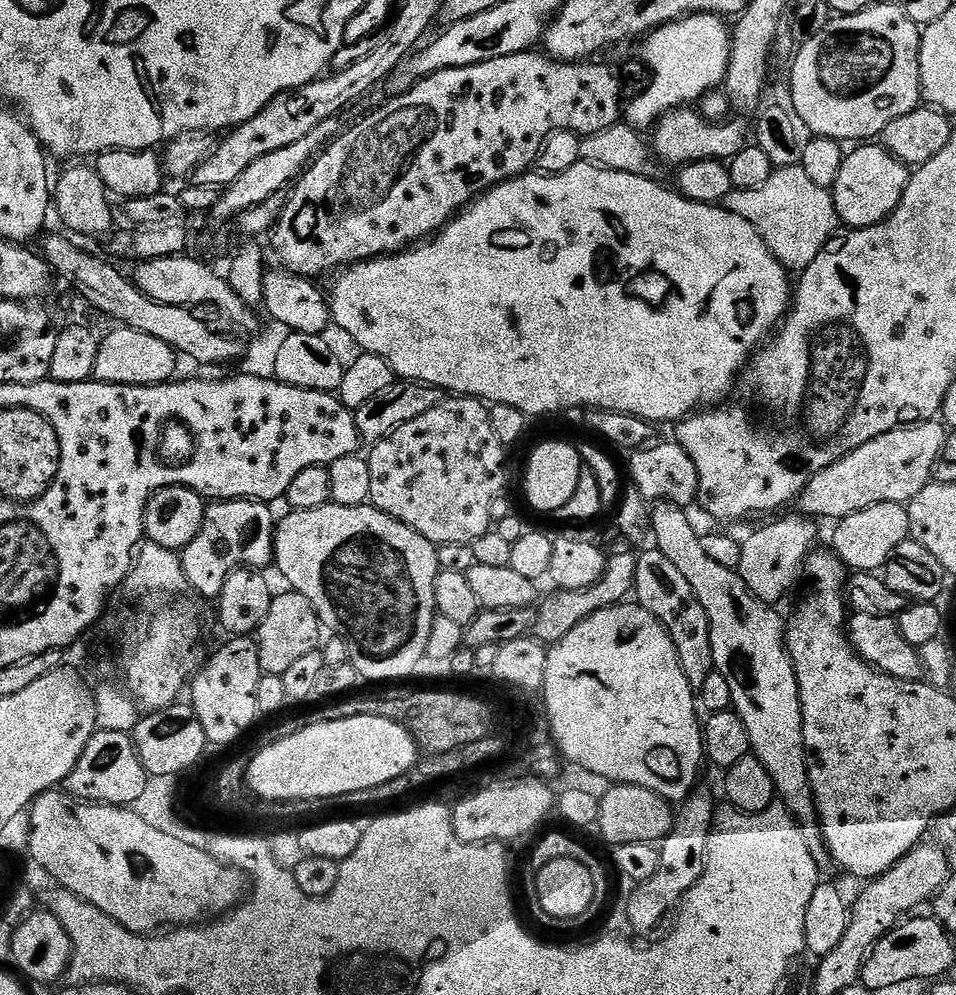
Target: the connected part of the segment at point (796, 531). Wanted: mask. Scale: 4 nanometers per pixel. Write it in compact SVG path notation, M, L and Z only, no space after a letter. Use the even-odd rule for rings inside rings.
M803 515L788 516L777 524L768 524L748 537L743 537L740 549L742 562L739 573L746 586L760 600L773 606L779 605L779 600L788 592L788 587L801 575L802 569L810 555L817 547L816 528L811 519Z

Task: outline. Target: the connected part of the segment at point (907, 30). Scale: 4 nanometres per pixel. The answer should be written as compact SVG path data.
M882 2L858 14L836 16L829 20L822 34L814 34L814 38L803 41L797 47L790 63L792 69L792 77L788 80L788 88L792 91L790 108L797 121L807 131L809 128L813 137L825 140L868 142L879 137L886 130L886 126L894 122L894 118L902 118L902 114L910 114L915 108L921 107L921 35L921 25L910 22L910 18L902 14L902 10L895 2Z

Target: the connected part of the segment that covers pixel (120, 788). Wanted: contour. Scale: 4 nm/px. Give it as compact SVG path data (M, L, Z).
M97 730L90 738L86 750L82 750L78 766L74 766L68 775L66 788L80 802L132 806L141 797L148 780L149 774L138 758L136 745L132 743L129 733Z

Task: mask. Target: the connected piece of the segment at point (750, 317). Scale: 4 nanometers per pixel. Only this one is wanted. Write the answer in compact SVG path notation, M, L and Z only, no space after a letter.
M581 162L570 166L570 170L559 172L553 176L547 175L539 170L529 170L522 176L516 176L513 180L507 180L497 186L490 188L482 196L477 196L463 212L452 217L439 232L423 242L403 251L393 252L390 256L377 256L374 260L362 260L358 264L345 267L343 271L335 277L336 285L330 288L330 307L332 310L332 323L337 324L346 334L350 334L353 345L364 352L374 354L378 358L388 361L393 373L400 380L415 380L418 384L429 384L435 388L443 388L445 393L456 396L470 396L474 400L483 400L489 405L501 404L502 406L514 406L514 410L522 410L522 414L529 418L535 416L548 416L551 412L560 412L563 408L580 408L579 410L599 410L602 412L625 412L634 414L643 420L661 422L660 420L672 420L679 422L703 409L705 406L716 406L729 399L734 385L744 367L748 363L753 352L761 347L769 339L770 333L783 321L794 295L793 285L788 285L790 273L783 268L774 258L774 254L766 246L766 242L746 222L746 218L738 218L730 210L714 204L699 204L693 200L687 200L680 195L679 191L671 187L663 188L660 184L655 184L644 174L630 174L629 172L619 172L609 168L599 168L596 164Z

